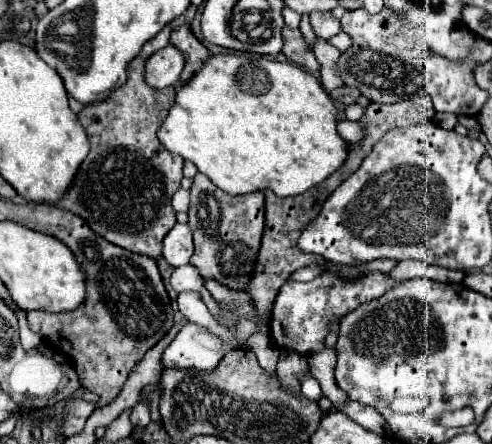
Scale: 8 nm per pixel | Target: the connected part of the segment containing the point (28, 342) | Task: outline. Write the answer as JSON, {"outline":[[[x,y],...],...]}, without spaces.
{"outline":[[[20,309],[20,314],[18,315],[18,326],[21,344],[26,351],[29,351],[37,348],[42,340],[38,334],[30,330],[26,320],[26,314],[26,311]]]}

